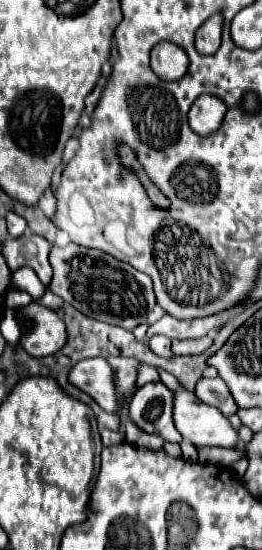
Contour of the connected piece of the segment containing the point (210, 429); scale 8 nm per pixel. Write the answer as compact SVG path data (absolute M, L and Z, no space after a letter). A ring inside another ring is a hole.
M157 369L159 371L159 377L161 381L165 381L169 385L169 389L173 389L177 393L175 401L173 401L173 419L175 419L175 427L177 431L189 439L193 445L209 445L209 447L225 447L225 449L237 449L241 445L239 437L237 437L237 431L231 427L231 423L227 421L227 417L217 409L217 407L209 407L205 405L203 401L199 401L195 397L195 393L189 393L185 391L179 381L167 373L165 369Z

